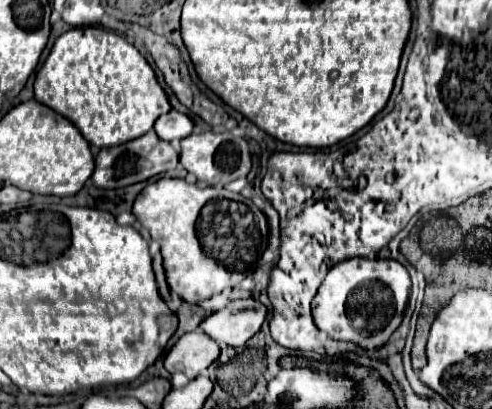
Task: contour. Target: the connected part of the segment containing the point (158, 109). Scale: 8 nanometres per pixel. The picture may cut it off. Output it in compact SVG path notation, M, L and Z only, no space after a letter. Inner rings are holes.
M77 27L63 33L55 41L43 67L37 71L35 99L51 107L59 115L67 117L95 151L111 145L123 145L145 135L153 129L155 121L161 115L171 111L167 93L159 85L157 75L147 63L147 59L125 37L101 27Z

